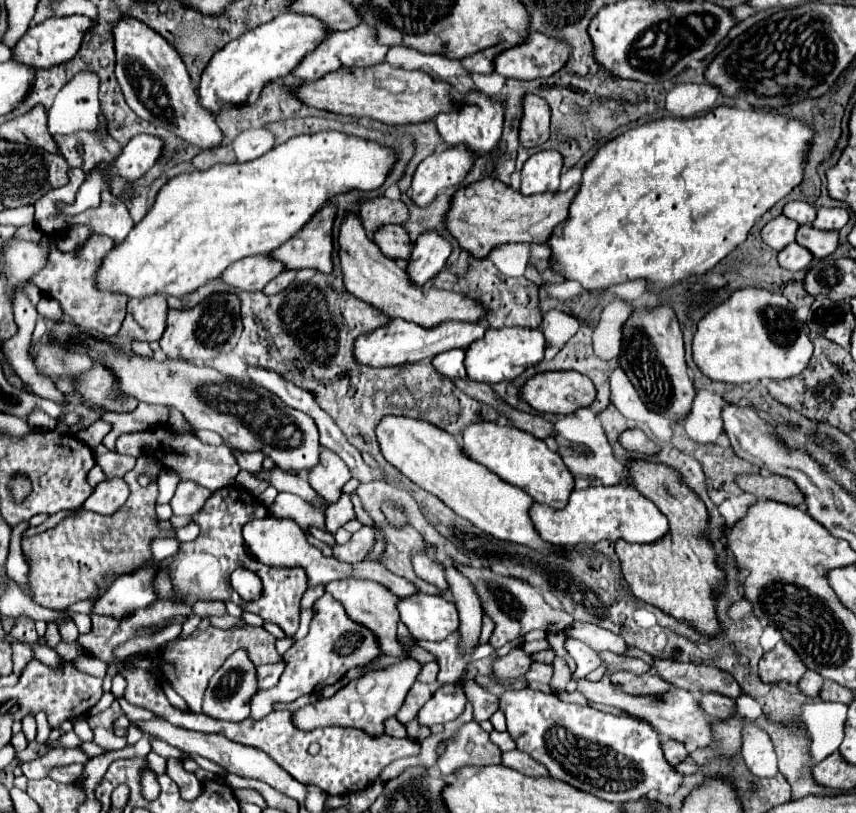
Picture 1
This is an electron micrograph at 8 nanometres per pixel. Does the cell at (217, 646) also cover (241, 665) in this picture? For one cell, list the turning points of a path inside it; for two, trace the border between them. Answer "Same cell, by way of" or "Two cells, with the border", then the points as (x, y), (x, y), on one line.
Two cells, with the border (201, 712), (204, 693), (210, 679), (230, 655), (233, 655), (238, 649), (245, 649), (248, 652), (250, 661), (253, 661), (256, 666)

